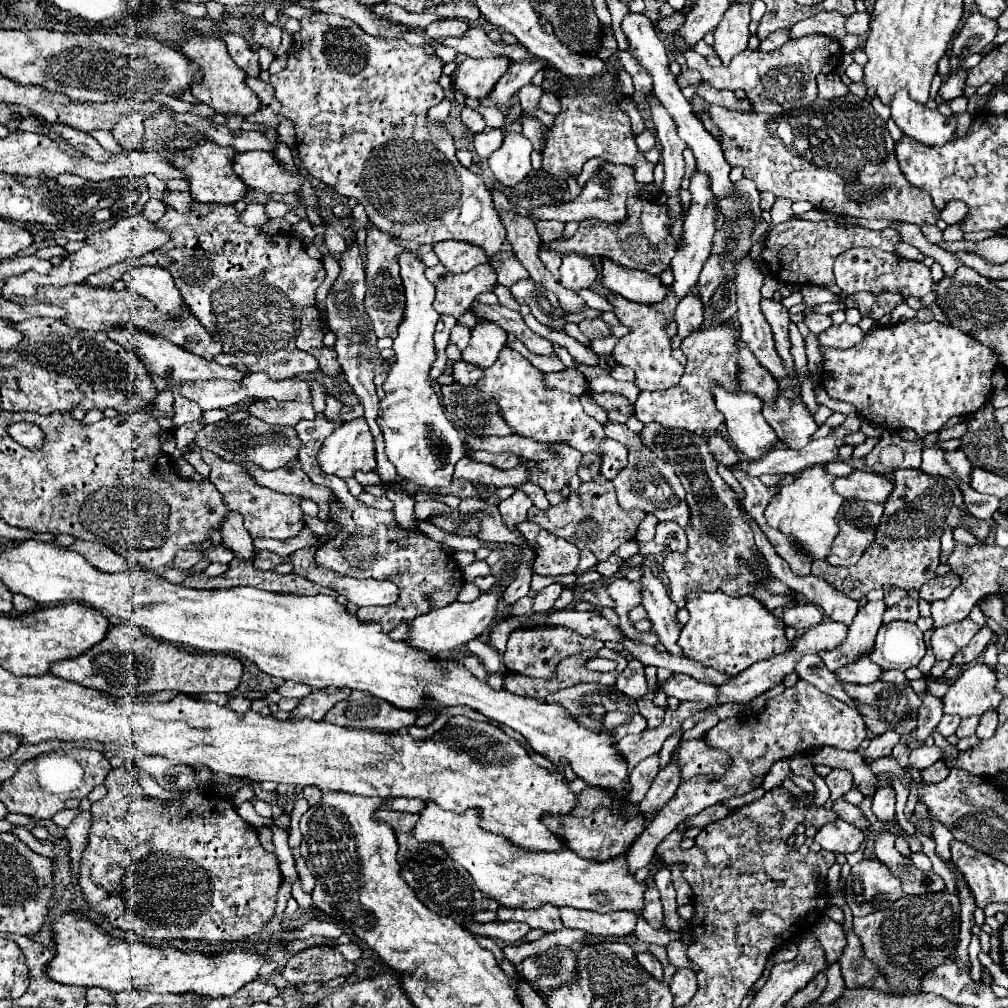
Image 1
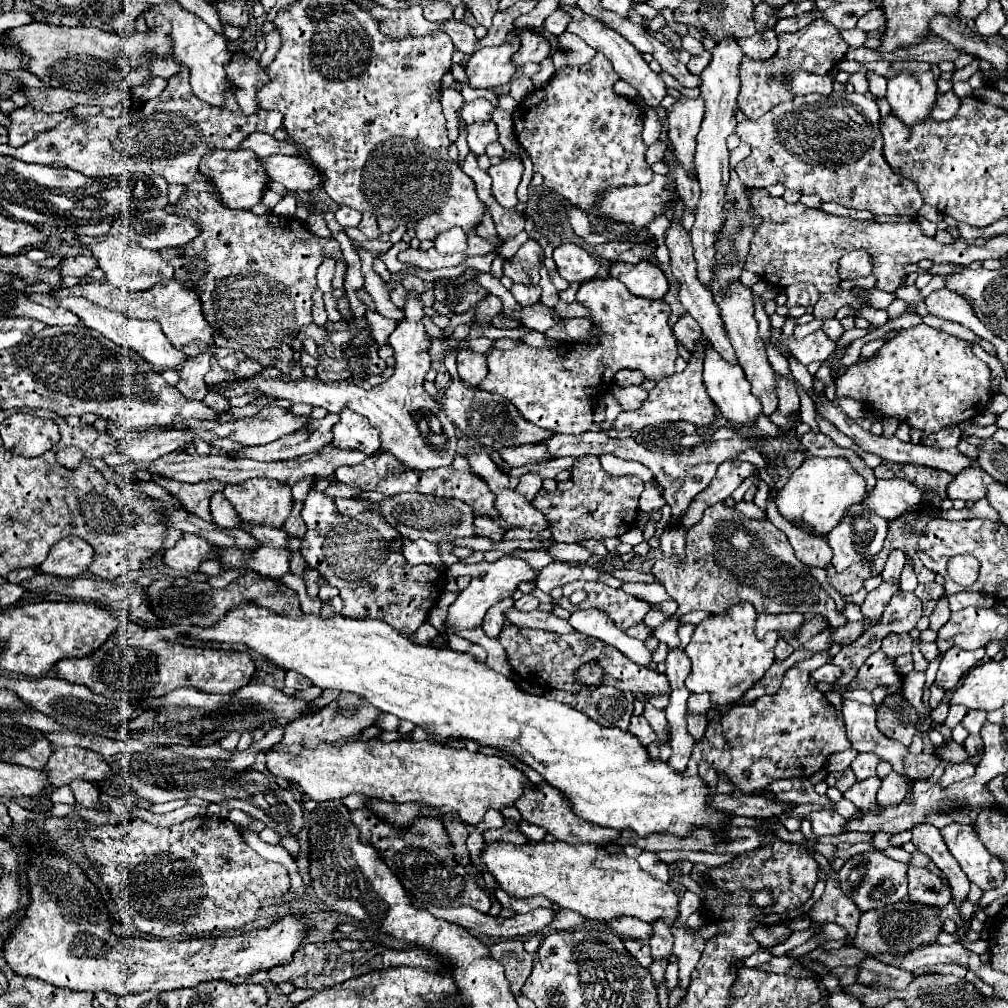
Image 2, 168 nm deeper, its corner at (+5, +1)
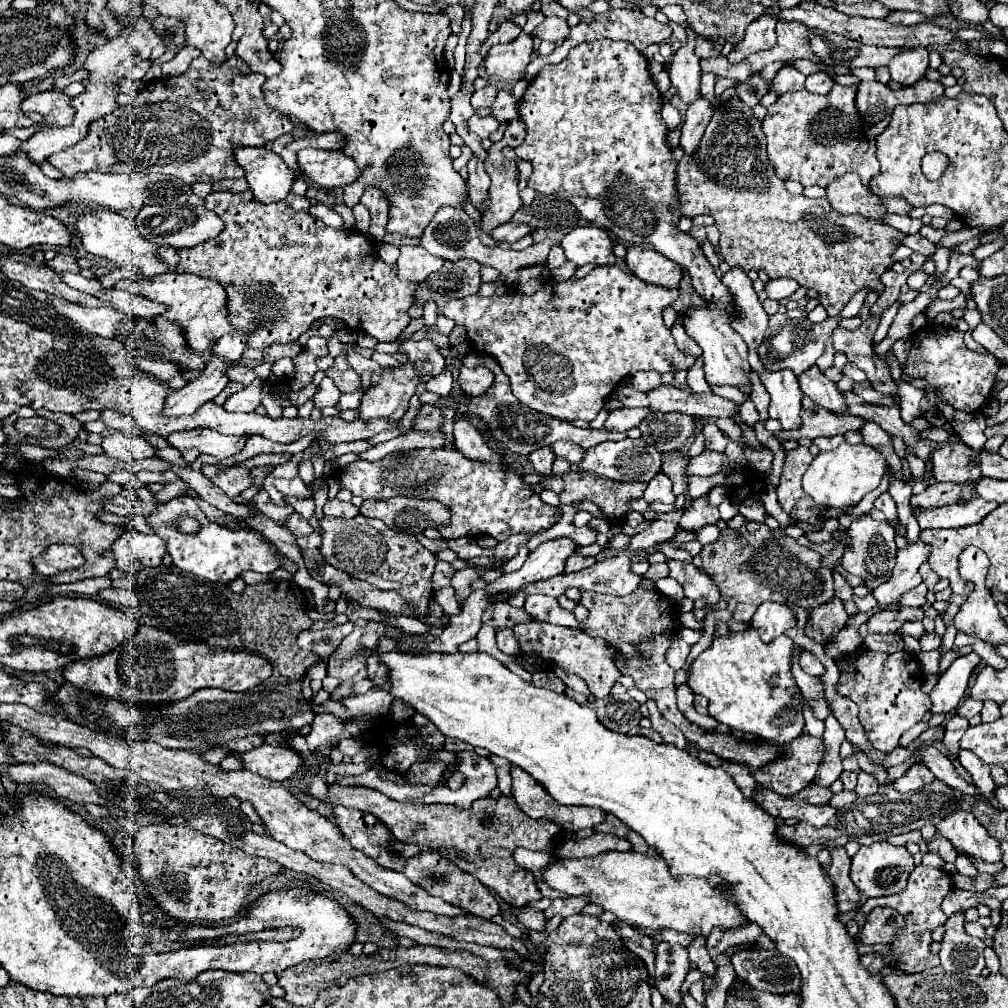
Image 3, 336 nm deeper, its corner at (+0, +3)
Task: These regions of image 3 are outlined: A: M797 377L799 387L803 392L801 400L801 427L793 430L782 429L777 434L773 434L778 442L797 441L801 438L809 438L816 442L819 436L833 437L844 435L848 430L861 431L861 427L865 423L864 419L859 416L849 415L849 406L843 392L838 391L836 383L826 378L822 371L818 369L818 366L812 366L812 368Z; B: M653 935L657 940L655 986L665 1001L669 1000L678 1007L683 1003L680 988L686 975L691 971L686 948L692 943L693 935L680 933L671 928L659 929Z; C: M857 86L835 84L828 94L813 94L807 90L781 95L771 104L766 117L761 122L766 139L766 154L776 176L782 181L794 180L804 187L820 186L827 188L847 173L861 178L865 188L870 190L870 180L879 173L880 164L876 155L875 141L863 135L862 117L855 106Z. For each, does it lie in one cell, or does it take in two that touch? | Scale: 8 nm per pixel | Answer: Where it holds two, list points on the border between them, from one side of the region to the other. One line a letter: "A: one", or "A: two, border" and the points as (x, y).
A: two, border (803, 395), (807, 395), (828, 411), (832, 411), (837, 415), (848, 415)
B: two, border (657, 941), (667, 941), (686, 947)
C: one

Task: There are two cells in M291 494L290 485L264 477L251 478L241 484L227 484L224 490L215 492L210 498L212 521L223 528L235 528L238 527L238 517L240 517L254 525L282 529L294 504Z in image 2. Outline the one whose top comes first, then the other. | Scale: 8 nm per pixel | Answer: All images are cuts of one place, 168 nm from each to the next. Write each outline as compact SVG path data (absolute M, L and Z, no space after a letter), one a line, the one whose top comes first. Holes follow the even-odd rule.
M257 477L245 480L241 484L227 484L222 490L228 502L233 505L238 517L245 522L261 527L282 529L285 520L290 516L294 504L290 485L271 481L270 478Z
M222 491L215 492L210 498L210 514L212 521L223 528L238 527L238 514L228 502Z

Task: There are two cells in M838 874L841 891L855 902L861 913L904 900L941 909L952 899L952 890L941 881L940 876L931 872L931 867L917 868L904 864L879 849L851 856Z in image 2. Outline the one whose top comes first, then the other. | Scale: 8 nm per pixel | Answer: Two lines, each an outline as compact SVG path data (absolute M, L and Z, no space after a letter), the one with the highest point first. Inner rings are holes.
M876 849L851 856L838 872L841 891L855 902L861 913L907 900L908 865Z
M908 865L908 879L907 900L941 909L952 899L952 890L931 872L931 867Z

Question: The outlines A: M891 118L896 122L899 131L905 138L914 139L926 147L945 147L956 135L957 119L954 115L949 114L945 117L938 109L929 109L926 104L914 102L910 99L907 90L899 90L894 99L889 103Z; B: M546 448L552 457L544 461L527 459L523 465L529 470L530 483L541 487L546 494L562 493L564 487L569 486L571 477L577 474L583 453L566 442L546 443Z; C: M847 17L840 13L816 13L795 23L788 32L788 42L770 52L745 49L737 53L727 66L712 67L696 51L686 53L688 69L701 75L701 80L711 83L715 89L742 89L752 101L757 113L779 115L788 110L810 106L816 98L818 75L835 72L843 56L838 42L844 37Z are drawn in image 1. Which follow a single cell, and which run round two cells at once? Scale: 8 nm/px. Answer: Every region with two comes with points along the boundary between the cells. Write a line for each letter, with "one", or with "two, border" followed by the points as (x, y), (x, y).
A: one
B: one
C: two, border (837, 40), (824, 34), (812, 33), (788, 41)

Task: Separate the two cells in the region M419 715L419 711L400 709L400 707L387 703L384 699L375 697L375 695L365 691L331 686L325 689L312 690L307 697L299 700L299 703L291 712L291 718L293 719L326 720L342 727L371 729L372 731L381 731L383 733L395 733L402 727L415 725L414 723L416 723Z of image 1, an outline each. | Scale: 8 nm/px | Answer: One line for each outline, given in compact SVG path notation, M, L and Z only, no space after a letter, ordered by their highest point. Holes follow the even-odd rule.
M328 686L325 689L314 689L311 693L299 700L291 712L293 719L310 719L311 721L325 720L325 715L340 701L348 700L350 688Z
M351 690L348 700L331 707L325 720L342 727L395 733L402 727L415 725L419 715L419 711L400 709L371 693Z

